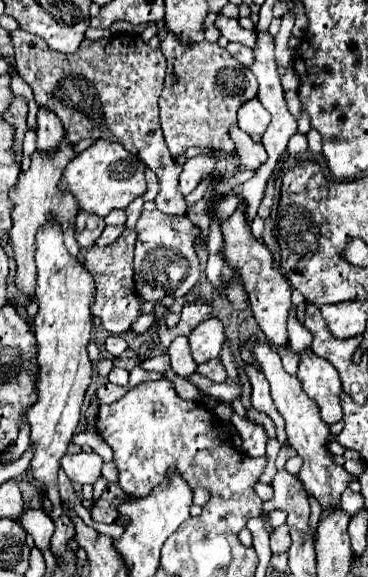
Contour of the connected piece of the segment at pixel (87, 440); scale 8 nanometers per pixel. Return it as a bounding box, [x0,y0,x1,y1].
[71,432,113,462]

